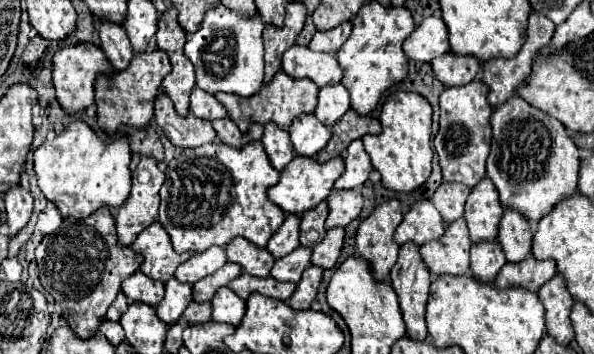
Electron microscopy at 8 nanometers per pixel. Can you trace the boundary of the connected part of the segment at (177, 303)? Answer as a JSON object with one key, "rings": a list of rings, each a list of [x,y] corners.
{"rings":[[[170,279],[166,283],[166,295],[164,299],[158,303],[156,307],[156,313],[158,317],[172,325],[180,319],[180,315],[184,313],[184,309],[188,307],[188,303],[192,301],[192,285],[190,283],[182,283],[178,279]]]}

